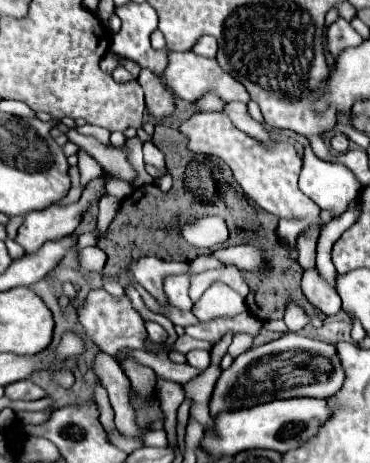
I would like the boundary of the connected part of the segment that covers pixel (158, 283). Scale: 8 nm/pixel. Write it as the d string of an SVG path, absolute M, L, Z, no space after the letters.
M140 258L132 264L132 274L138 284L142 284L158 302L166 304L166 296L162 290L164 278L170 274L182 274L188 270L186 262L164 262L158 258Z

